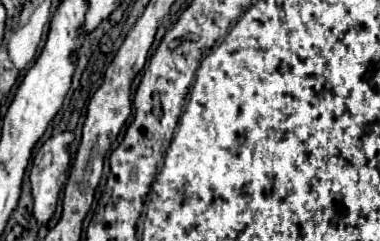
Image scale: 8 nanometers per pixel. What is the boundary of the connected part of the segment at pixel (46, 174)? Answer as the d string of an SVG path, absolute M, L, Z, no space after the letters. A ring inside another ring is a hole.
M70 131L50 137L34 155L30 169L30 187L34 199L34 219L38 225L46 225L56 211L60 191L68 179L70 153L68 145L74 141Z

